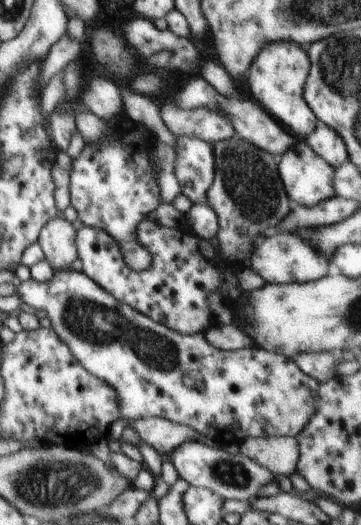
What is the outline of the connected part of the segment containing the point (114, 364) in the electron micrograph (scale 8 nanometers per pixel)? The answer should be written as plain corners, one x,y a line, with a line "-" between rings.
72,268
63,271
55,271
52,280
39,282
35,279
22,281
17,288
16,298
36,310
48,312
48,318
51,320
52,329
63,340
74,353
74,356
80,361
80,364
96,376
99,376
106,384
116,389
119,396
119,407
122,418
138,419
144,417
164,417
172,422
177,422
186,426
192,426
197,431
210,436
217,445
224,446
228,442
240,445
248,438
256,437
295,437
302,432
305,424
308,424
313,410
316,408
316,399
318,398
319,384
316,379
306,375
292,359
282,356
280,353
265,351
256,346
250,348
237,349
235,351
223,351
213,347
204,333
184,334
168,328
165,324
157,323
148,318
145,314
138,312
135,308
128,306
116,300
107,290
104,290
98,283
88,278
83,272
74,271

